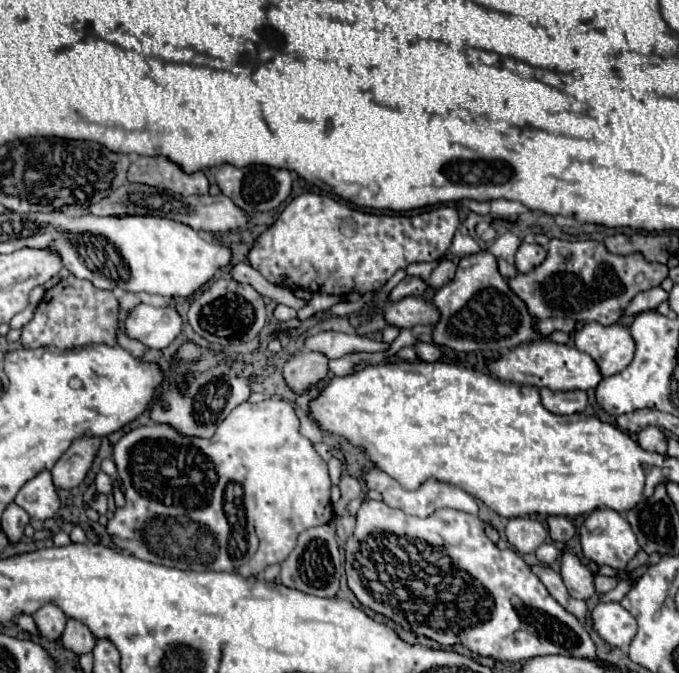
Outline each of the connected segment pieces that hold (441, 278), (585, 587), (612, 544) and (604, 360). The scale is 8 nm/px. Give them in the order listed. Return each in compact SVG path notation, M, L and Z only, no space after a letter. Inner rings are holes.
M441 261L435 269L433 269L433 273L431 273L431 277L429 277L429 285L433 287L433 289L439 289L439 287L443 287L445 283L449 283L451 279L453 279L453 275L455 275L455 263L453 261Z
M557 543L557 549L561 551L561 577L569 595L575 599L593 597L593 573L587 569L587 565L581 563L581 559L571 549L567 549L565 543Z
M595 509L581 527L581 547L585 557L595 561L597 565L609 565L619 571L627 567L627 563L635 557L635 553L641 549L637 543L637 537L633 535L633 529L629 527L629 521L621 517L613 509Z
M619 323L581 325L575 331L575 347L579 351L589 353L597 361L603 377L621 373L633 361L635 353L635 343L629 335L629 327Z

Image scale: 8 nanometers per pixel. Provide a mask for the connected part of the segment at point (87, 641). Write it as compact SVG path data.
M67 619L67 627L65 627L63 635L61 635L61 641L69 651L73 651L77 655L89 653L93 649L93 645L95 645L93 633L77 619Z

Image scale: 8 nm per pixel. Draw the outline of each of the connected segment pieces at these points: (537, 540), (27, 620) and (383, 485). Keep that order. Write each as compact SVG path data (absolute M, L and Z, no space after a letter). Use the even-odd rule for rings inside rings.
M529 517L509 519L507 523L507 539L521 553L533 553L547 539L547 527Z
M19 615L19 617L17 617L17 625L19 625L25 633L29 633L31 637L41 637L41 633L37 631L37 625L33 623L33 617L31 617L31 615Z
M365 467L363 469L363 481L367 483L369 489L375 489L383 495L383 501L393 507L393 509L401 509L405 511L407 515L417 515L417 517L429 517L431 513L435 513L437 509L457 509L457 511L465 511L465 513L471 513L471 515L477 515L479 507L475 503L475 499L461 491L459 487L453 487L451 483L441 483L441 481L435 481L435 479L427 479L417 491L405 491L393 477L385 475L385 471L377 469L377 467Z

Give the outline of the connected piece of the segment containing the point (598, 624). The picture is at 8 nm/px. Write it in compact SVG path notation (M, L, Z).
M599 603L593 613L593 631L611 647L625 647L637 633L635 617L619 603Z

